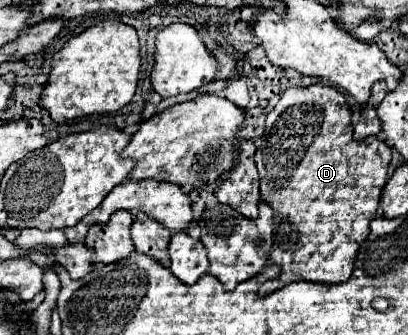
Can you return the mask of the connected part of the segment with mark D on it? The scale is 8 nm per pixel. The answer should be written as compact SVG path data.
M312 84L308 88L290 88L282 94L276 108L266 118L266 132L256 150L258 170L266 170L260 180L262 200L274 210L274 244L270 248L270 262L280 266L280 274L260 286L258 296L268 296L290 282L346 282L354 270L356 252L370 234L370 222L376 218L380 194L386 184L388 164L392 158L390 146L376 136L354 140L352 114L346 98L326 84Z

